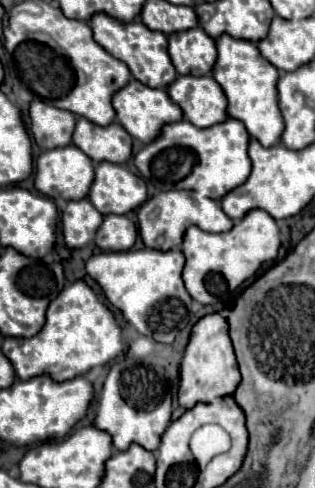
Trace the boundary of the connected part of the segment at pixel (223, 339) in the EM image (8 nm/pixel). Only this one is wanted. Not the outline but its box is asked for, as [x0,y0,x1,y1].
[179,313,239,409]

